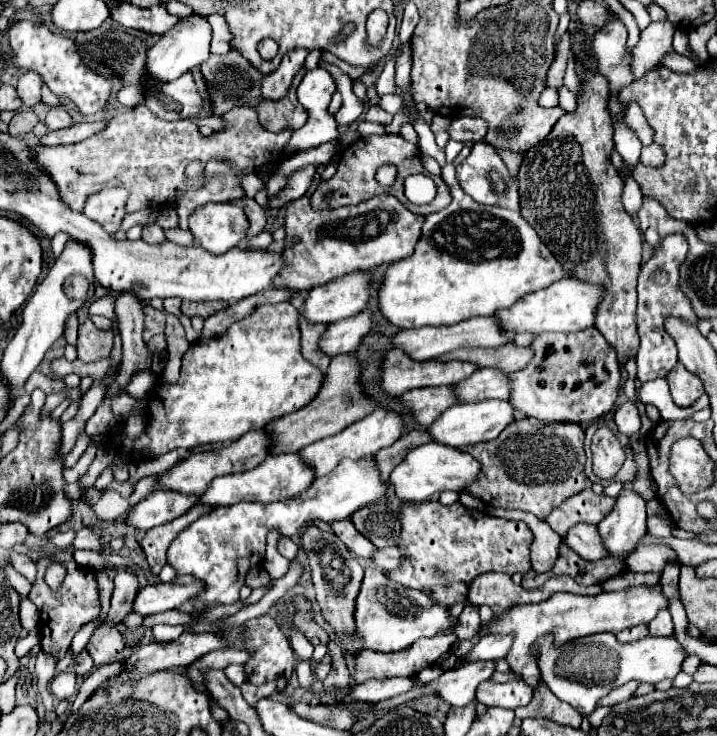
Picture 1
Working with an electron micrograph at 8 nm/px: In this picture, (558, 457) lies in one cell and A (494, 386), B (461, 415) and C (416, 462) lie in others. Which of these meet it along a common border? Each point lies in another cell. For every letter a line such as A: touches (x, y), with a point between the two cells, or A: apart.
A: apart
B: touches (488, 440)
C: touches (476, 459)

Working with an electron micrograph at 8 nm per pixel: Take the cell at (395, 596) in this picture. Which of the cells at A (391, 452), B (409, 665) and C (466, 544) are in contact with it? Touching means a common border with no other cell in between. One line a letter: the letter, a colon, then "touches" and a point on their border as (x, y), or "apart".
A: apart
B: touches (410, 644)
C: touches (417, 589)

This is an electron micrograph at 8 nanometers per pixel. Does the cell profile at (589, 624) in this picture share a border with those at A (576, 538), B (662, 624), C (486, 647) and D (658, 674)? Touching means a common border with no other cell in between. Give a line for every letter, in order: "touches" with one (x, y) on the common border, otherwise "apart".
A: apart
B: touches (656, 615)
C: touches (503, 634)
D: touches (560, 644)

